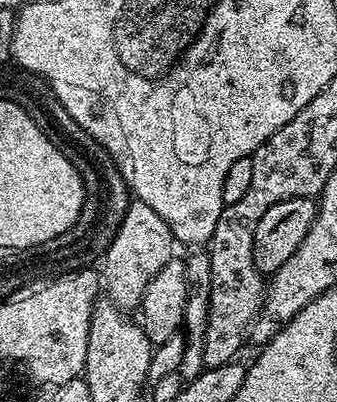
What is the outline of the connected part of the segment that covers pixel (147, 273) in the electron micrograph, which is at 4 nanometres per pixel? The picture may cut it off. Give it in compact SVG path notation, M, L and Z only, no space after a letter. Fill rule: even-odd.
M138 201L128 203L125 217L102 256L101 279L105 284L106 298L123 311L134 312L145 297L145 285L149 285L149 281L153 281L153 277L165 269L170 259L176 258L175 250L177 244L171 226L161 221L161 217L157 217L149 205Z

